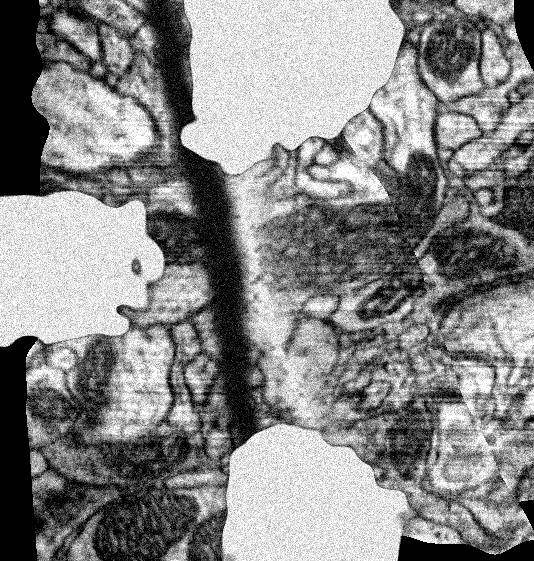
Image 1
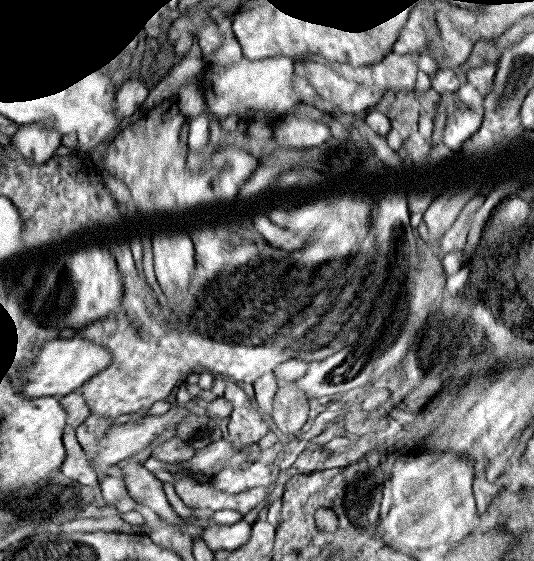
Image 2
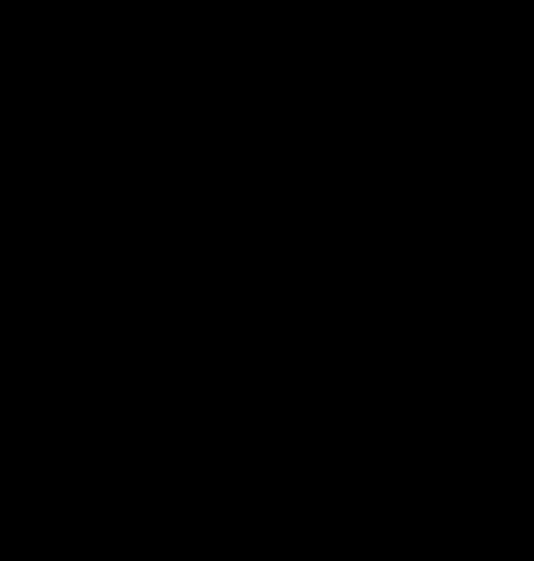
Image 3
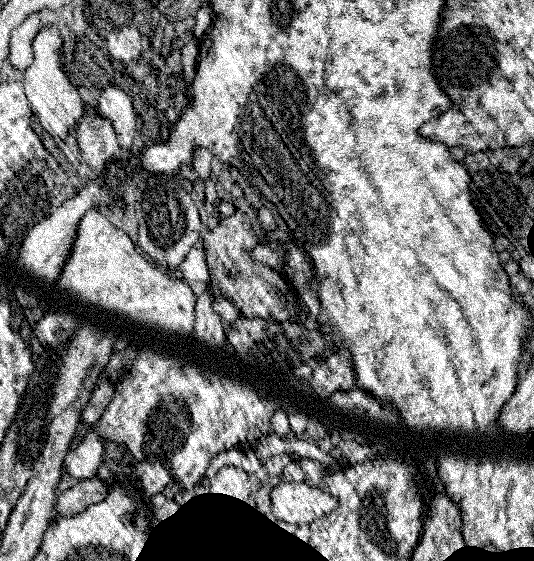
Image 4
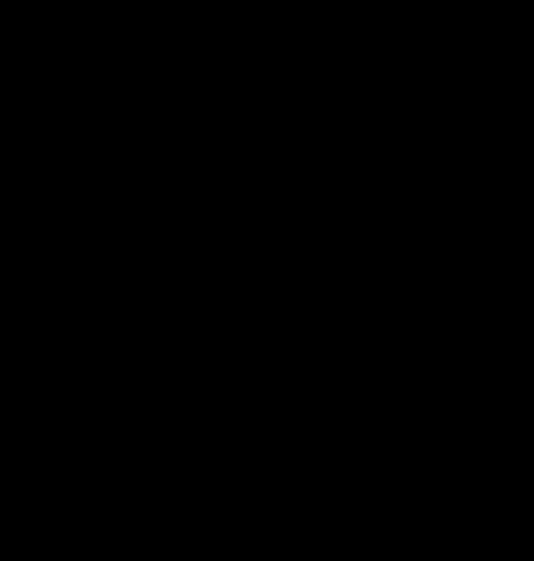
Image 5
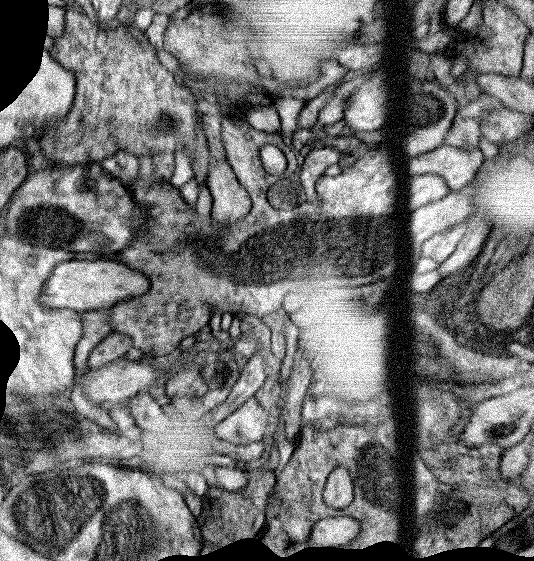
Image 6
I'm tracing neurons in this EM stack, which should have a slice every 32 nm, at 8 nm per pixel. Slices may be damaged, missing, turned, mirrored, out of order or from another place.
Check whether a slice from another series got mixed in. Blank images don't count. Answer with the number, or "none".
4

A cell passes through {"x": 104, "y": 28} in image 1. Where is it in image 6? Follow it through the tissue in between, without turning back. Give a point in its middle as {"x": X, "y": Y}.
{"x": 53, "y": 19}

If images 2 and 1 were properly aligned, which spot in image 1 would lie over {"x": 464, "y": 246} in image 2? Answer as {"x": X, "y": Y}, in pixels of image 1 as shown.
{"x": 501, "y": 186}

